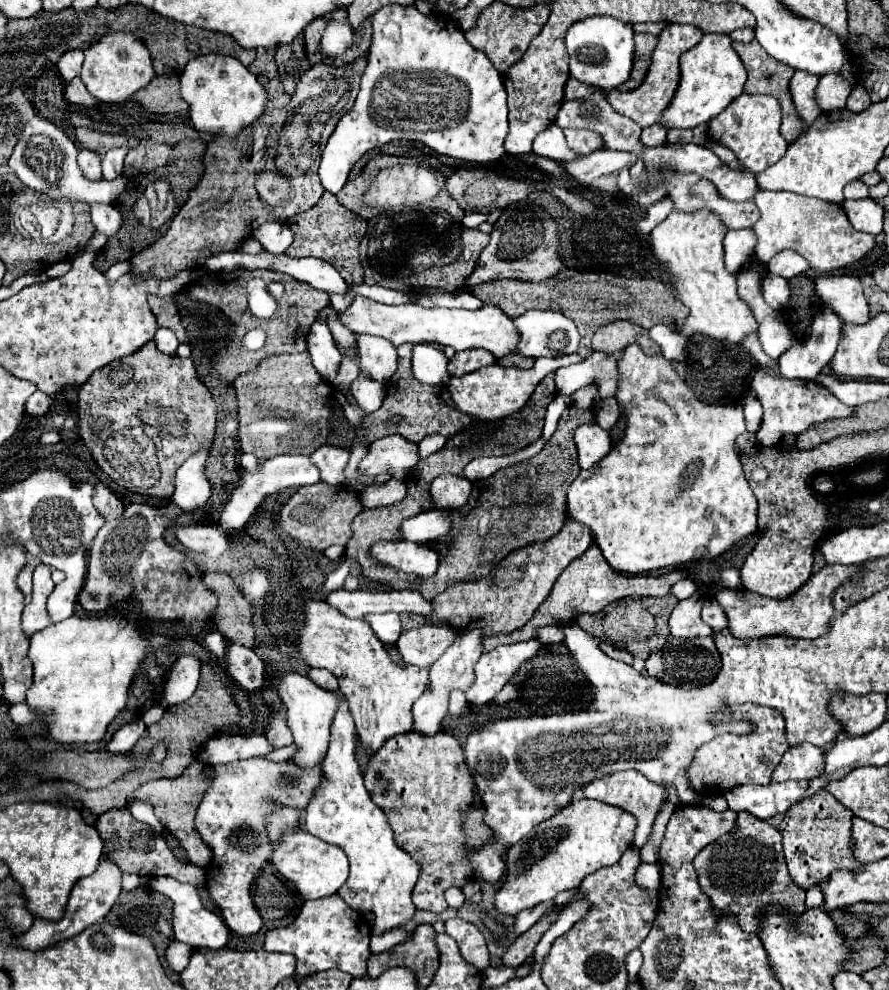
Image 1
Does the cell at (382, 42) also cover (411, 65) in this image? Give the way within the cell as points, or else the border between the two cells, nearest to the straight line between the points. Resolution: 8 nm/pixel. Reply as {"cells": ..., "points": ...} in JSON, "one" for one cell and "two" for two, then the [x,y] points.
{"cells":"one","points":[[392,61]]}

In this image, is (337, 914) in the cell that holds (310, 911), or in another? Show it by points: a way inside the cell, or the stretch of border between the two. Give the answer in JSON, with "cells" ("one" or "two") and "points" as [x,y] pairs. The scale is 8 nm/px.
{"cells":"one","points":[[338,912]]}

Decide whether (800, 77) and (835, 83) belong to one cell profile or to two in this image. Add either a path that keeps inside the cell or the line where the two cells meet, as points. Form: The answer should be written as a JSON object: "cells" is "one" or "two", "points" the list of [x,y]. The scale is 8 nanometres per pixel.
{"cells":"two","points":[[820,77],[819,85],[817,86],[816,97],[819,106],[822,108],[822,112]]}

